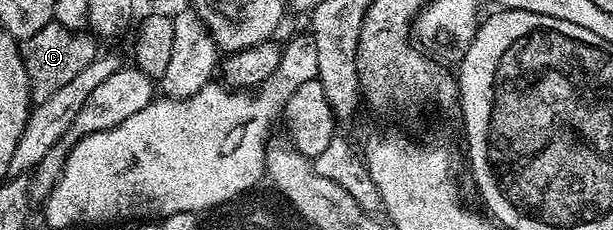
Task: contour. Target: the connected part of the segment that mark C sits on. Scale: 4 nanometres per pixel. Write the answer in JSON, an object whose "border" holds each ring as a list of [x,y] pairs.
{"border":[[[48,23],[39,33],[20,40],[21,56],[27,69],[29,98],[34,104],[46,101],[53,93],[68,85],[99,54],[98,40],[88,30],[72,31],[58,23]]]}

